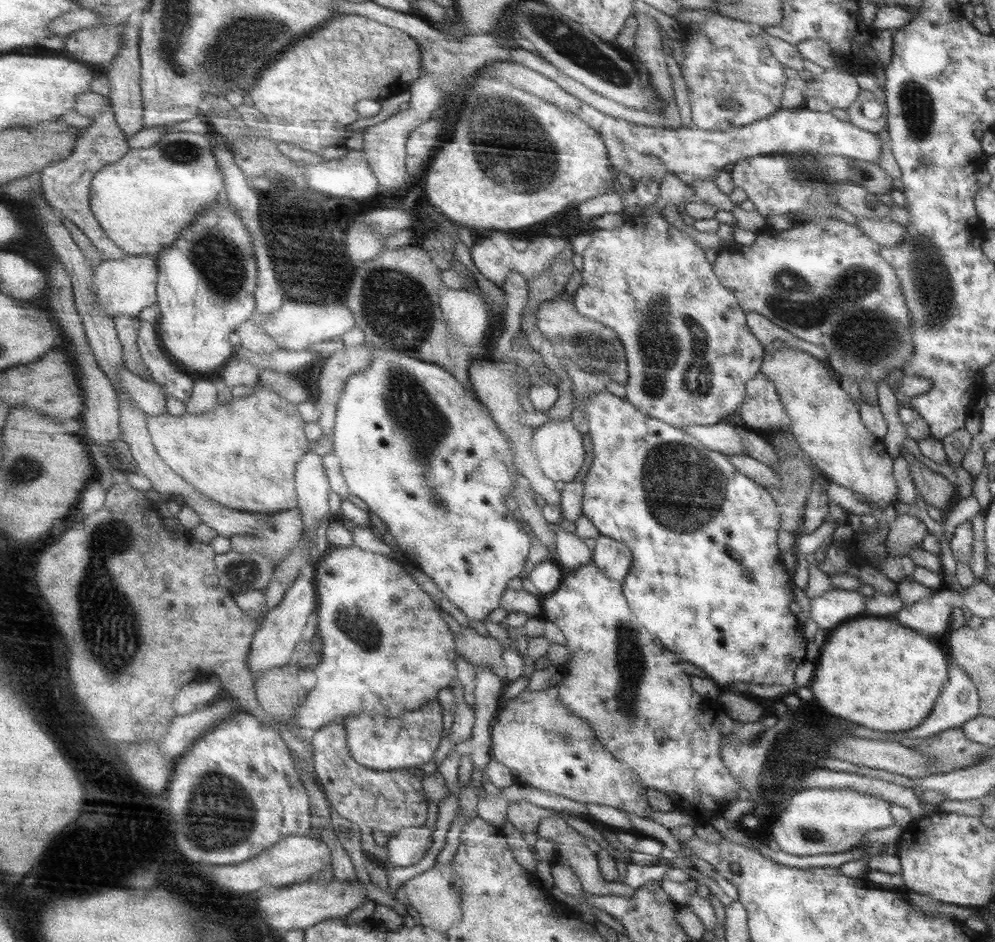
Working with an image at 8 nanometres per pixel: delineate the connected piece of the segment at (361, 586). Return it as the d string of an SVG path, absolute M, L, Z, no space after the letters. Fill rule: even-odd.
M332 546L322 557L317 565L317 589L319 592L319 636L323 640L322 662L315 668L318 676L316 688L310 692L308 700L297 708L295 723L302 726L306 731L315 733L322 730L326 725L334 722L344 722L347 716L362 714L363 712L375 712L384 716L405 716L411 712L422 710L426 705L440 698L440 692L444 688L450 688L456 680L460 679L459 669L459 642L452 632L450 624L446 622L442 614L440 602L424 590L416 582L416 578L402 566L396 558L390 558L386 554L362 550L358 546Z

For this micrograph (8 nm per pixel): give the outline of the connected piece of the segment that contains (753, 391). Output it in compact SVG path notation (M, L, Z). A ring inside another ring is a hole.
M758 373L754 378L751 378L746 383L746 399L739 409L740 418L746 423L748 429L751 430L774 430L780 431L782 429L790 428L790 418L780 402L778 390L774 386L774 382L770 382L764 373Z

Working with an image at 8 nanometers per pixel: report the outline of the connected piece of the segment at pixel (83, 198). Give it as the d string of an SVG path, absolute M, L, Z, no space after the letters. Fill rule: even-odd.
M114 106L105 112L92 117L94 124L83 128L83 136L79 138L75 152L64 162L55 162L44 169L44 193L56 211L66 218L71 218L81 230L92 240L93 244L103 251L110 259L122 259L127 256L126 251L108 234L100 219L94 213L92 206L93 184L97 174L103 172L109 164L116 164L123 160L133 149L129 136L119 125Z

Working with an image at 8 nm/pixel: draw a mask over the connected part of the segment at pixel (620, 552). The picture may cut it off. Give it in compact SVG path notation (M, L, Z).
M601 535L593 550L594 564L621 583L632 566L631 550L623 543Z

